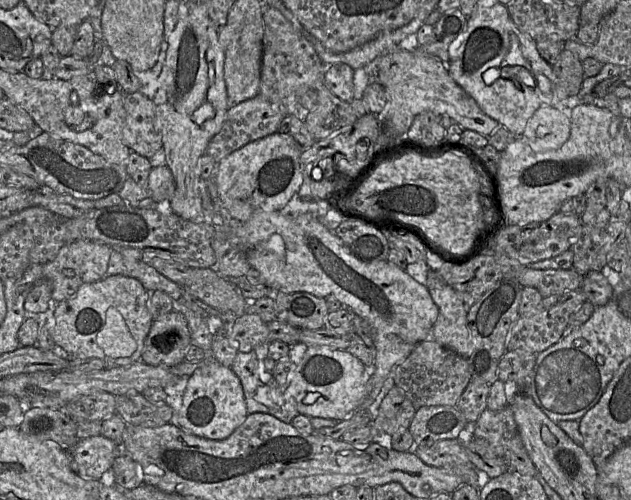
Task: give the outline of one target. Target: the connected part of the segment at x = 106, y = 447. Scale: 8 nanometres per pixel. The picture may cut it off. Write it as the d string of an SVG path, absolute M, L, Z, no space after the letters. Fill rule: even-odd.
M104 436L81 439L69 451L74 471L83 479L99 480L111 469L118 453L118 446Z

